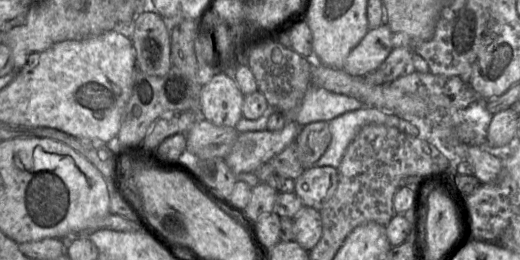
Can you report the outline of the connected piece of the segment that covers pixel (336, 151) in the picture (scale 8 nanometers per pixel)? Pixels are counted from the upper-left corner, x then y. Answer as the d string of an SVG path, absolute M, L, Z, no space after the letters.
M363 106L358 110L344 113L329 122L331 142L314 166L331 166L338 169L349 144L360 129L372 123L395 127L408 135L419 135L419 129L415 123L375 107Z

